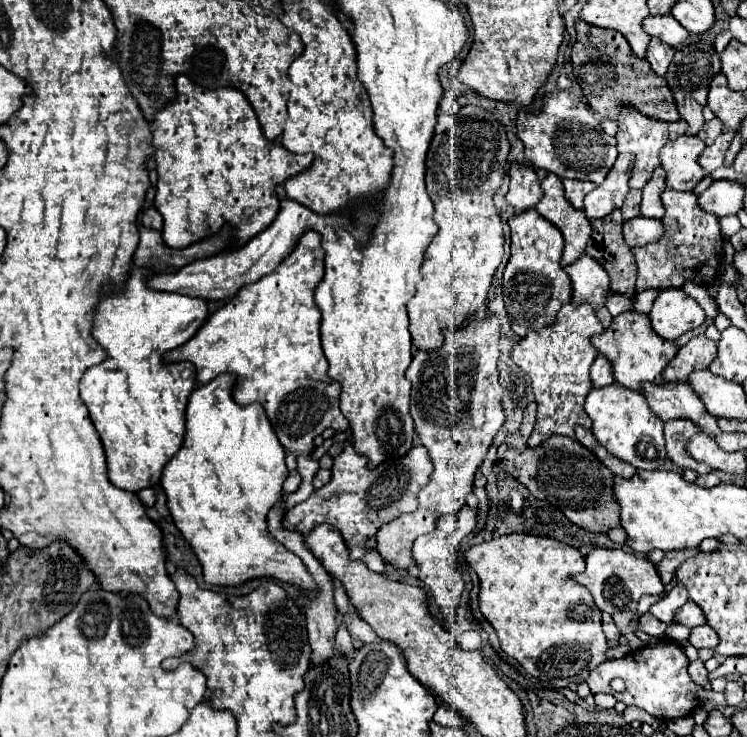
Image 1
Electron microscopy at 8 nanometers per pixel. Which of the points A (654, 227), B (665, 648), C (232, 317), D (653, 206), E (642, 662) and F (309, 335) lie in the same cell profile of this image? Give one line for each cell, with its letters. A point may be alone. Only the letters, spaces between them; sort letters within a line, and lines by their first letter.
A
B E
C F
D

